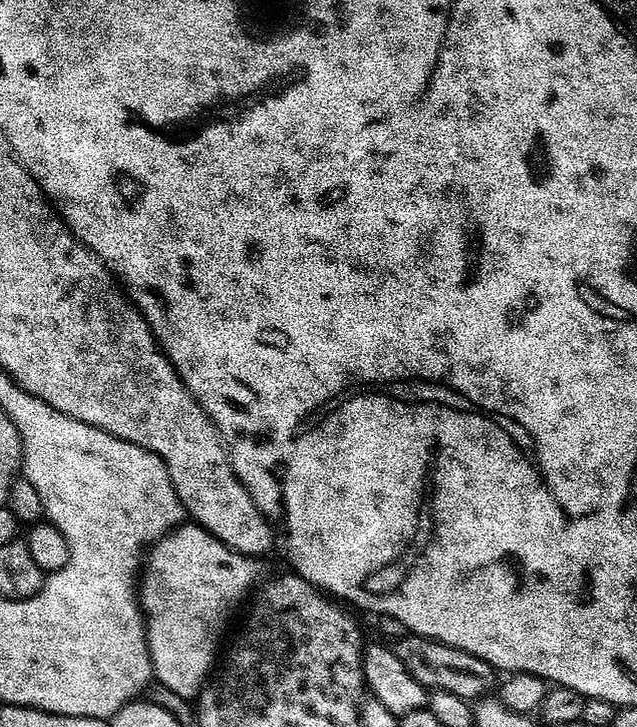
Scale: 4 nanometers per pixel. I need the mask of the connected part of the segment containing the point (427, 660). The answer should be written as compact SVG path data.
M411 634L405 635L397 644L400 645L395 645L394 651L406 666L406 670L423 688L433 693L445 692L469 702L479 702L497 691L497 669L474 654L466 654L454 646L446 646L437 640L427 640L424 636Z

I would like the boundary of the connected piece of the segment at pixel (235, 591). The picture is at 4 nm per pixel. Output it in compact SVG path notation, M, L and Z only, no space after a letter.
M195 522L185 523L151 549L142 576L148 649L155 679L174 690L174 694L195 701L204 691L214 672L212 663L216 660L220 639L232 615L261 583L260 568L256 564L259 563L253 557L235 552Z

